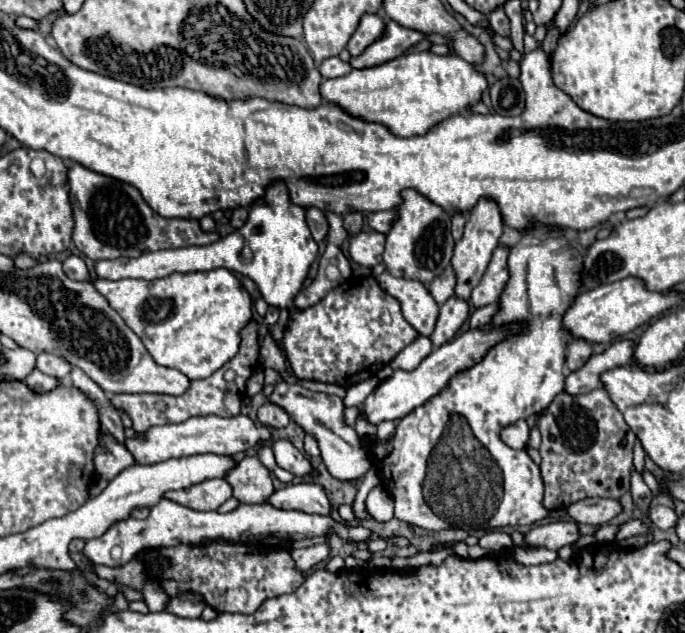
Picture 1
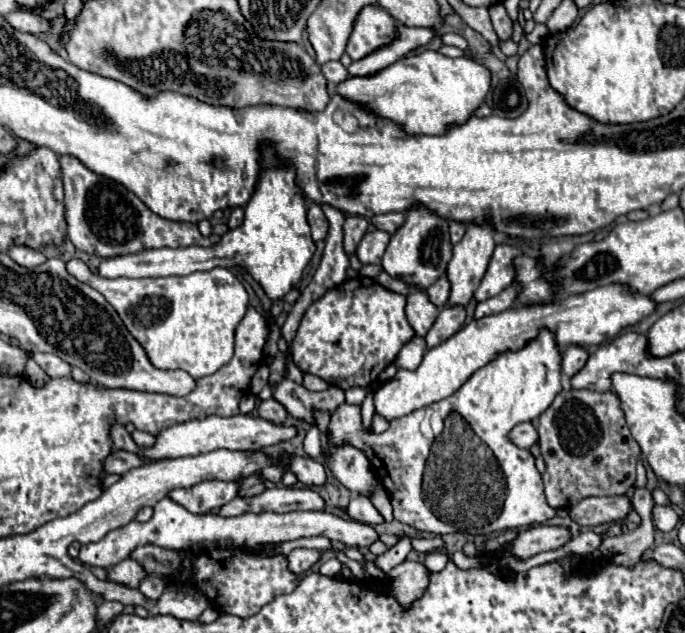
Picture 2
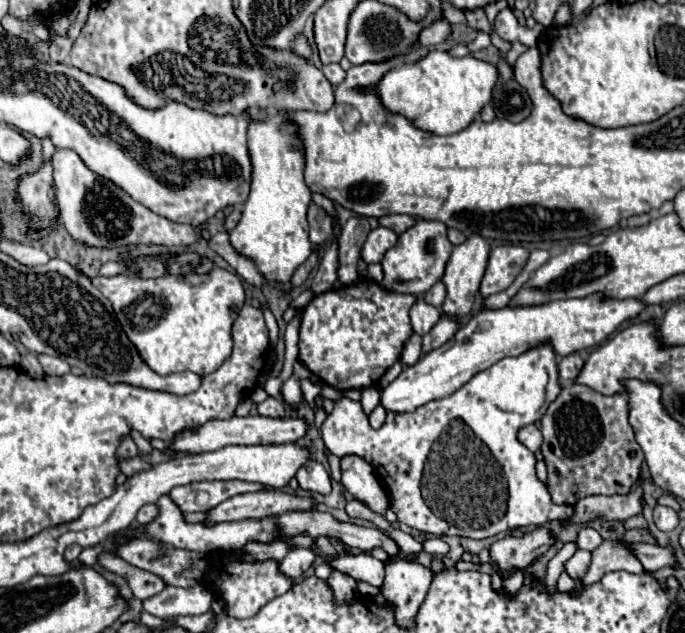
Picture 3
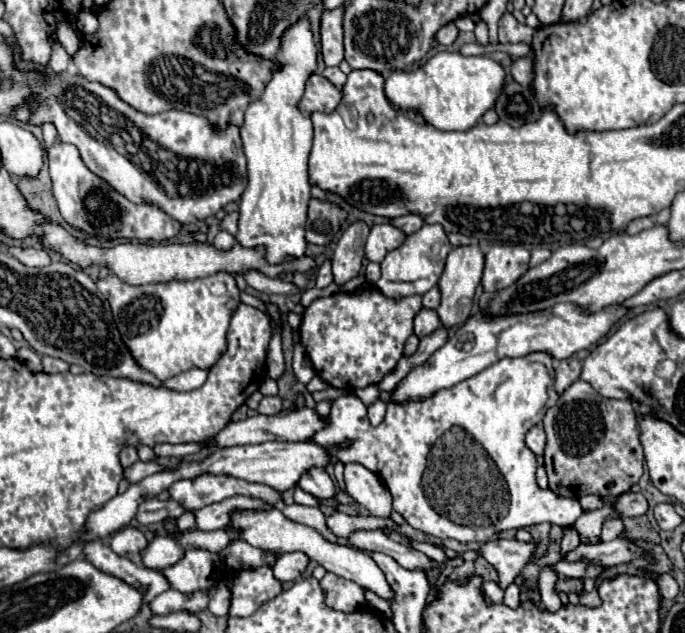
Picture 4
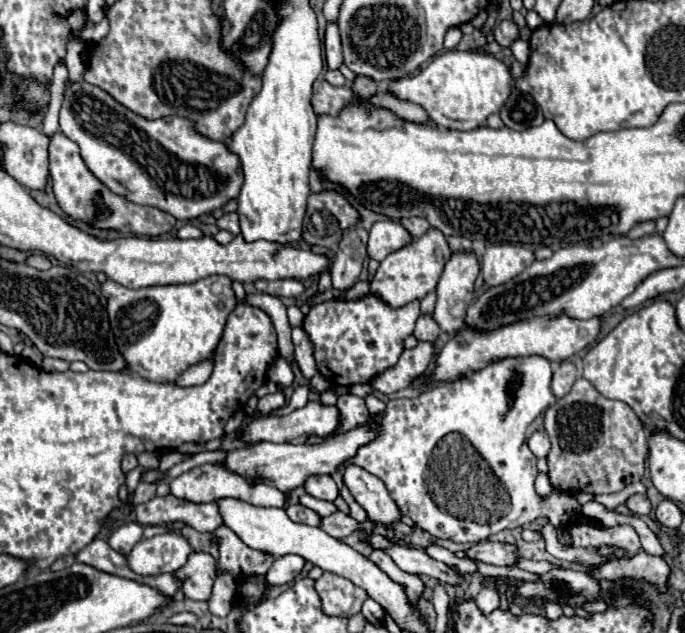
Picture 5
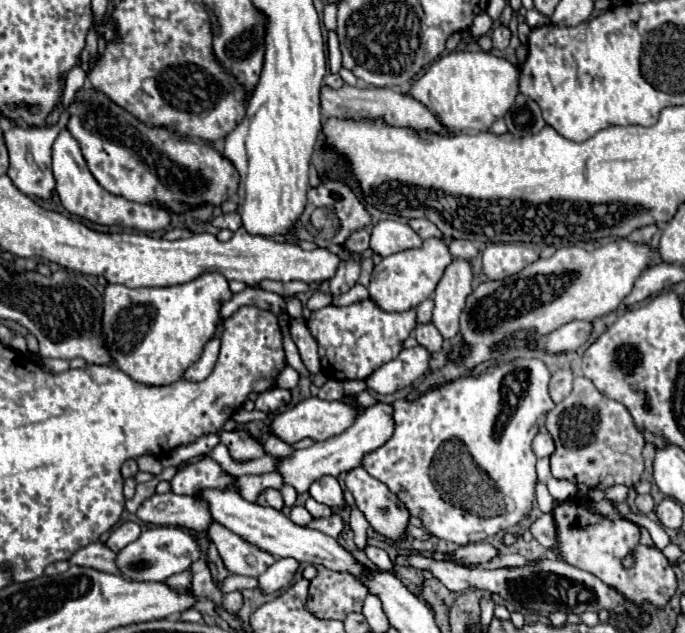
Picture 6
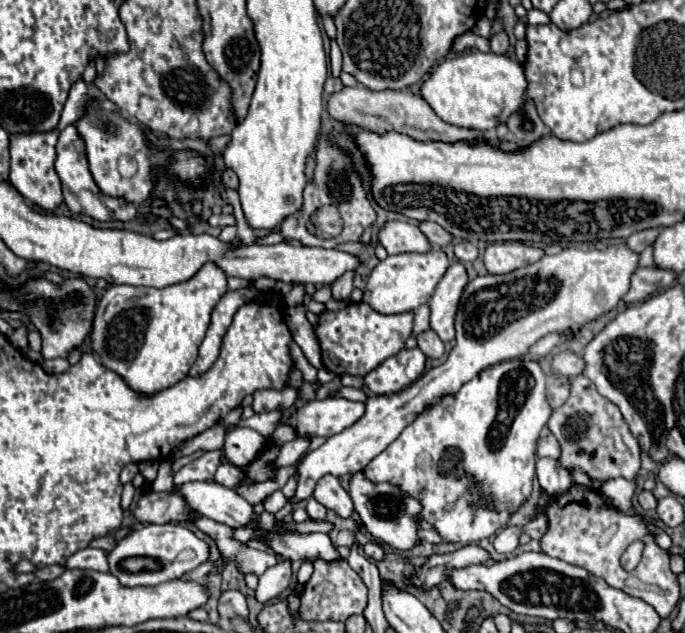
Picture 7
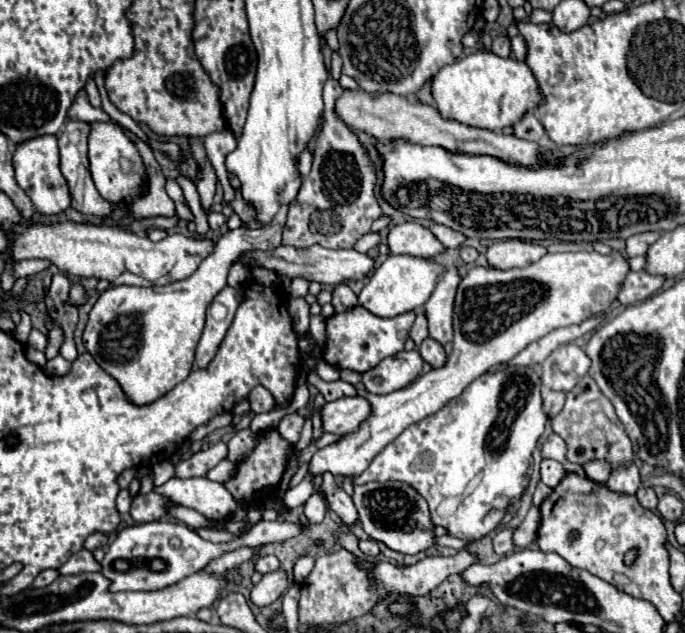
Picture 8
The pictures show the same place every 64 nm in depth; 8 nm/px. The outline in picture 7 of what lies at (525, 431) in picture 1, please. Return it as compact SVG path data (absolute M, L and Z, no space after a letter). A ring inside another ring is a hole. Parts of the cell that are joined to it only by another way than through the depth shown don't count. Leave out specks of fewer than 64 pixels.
M548 434L548 436L544 436L544 438L538 438L538 444L536 444L536 456L548 456L548 458L556 458L556 456L560 456L560 444L558 444L558 440L552 436L552 434Z

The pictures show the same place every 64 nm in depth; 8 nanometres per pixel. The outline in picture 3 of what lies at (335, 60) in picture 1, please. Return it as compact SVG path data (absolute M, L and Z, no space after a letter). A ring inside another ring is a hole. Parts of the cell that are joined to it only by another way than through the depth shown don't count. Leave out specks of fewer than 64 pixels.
M326 64L326 66L322 66L322 72L334 86L344 82L344 78L346 78L346 72L340 68L340 64Z

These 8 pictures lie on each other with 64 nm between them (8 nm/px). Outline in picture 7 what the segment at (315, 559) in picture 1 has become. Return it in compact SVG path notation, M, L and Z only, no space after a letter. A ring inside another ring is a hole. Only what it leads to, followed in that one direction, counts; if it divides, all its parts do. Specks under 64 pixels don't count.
M282 562L282 564L268 568L260 576L260 584L256 588L256 598L264 604L270 602L272 598L276 598L278 594L288 590L290 580L292 580L292 564L290 562Z

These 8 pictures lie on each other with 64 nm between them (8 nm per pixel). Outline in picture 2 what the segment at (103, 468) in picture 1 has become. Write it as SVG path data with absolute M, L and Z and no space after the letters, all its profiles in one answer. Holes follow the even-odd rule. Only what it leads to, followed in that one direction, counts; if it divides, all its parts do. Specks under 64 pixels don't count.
M112 450L112 454L104 460L104 474L124 474L136 466L144 464L138 454L124 452L124 450Z

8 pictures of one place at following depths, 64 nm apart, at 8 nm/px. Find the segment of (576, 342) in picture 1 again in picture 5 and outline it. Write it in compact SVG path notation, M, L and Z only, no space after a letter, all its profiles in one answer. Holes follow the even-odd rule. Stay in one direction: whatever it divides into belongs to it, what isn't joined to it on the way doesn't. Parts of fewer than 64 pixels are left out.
M560 362L554 368L554 376L552 376L552 392L556 398L566 396L568 388L572 388L572 384L576 382L578 374L576 374L576 366L572 362Z

